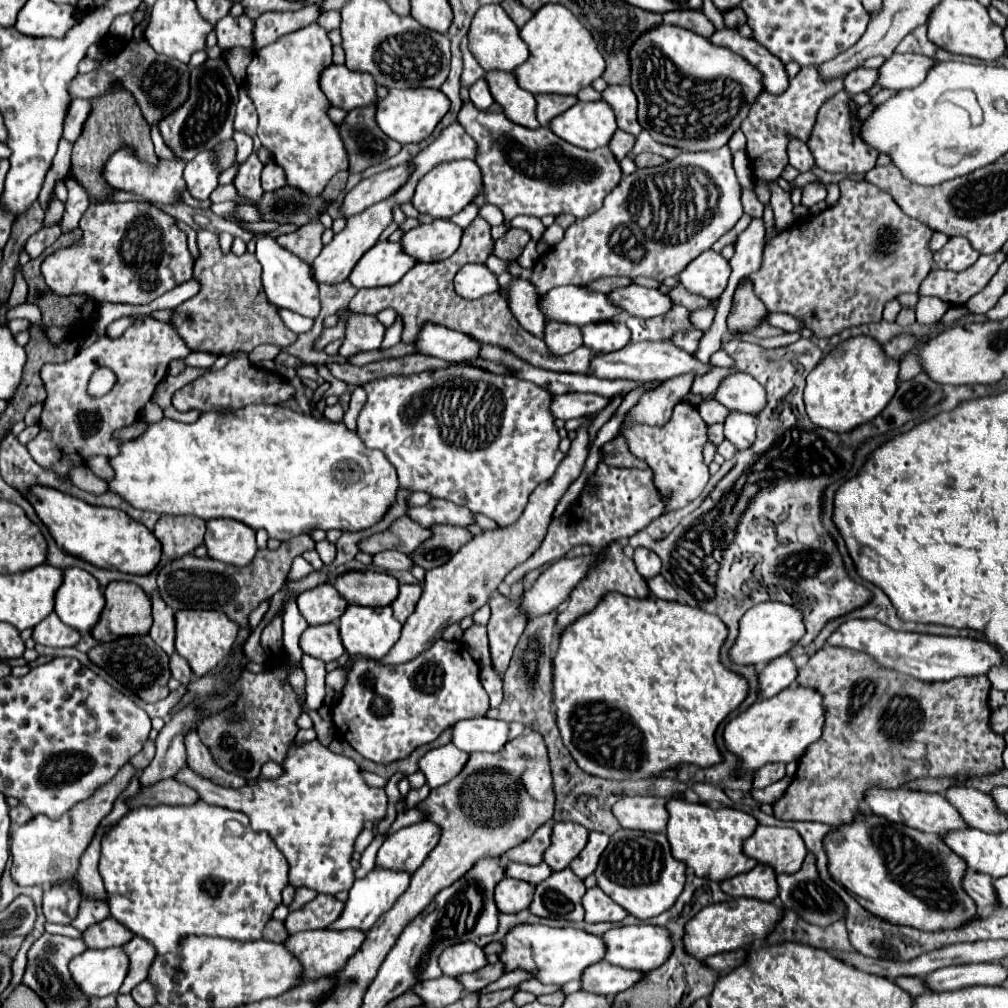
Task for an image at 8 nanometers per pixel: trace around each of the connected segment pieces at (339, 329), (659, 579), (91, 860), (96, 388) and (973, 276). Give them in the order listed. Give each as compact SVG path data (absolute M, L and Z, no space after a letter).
M339 322L335 328L327 328L327 330L323 330L321 332L321 336L315 340L315 344L313 344L313 348L315 350L323 350L329 342L333 342L333 340L339 340L341 336L343 336L343 332L345 332L345 328L343 328L343 322Z
M661 574L649 578L649 580L647 580L647 586L649 586L651 594L657 596L657 598L663 598L663 600L677 600L677 592L673 590L673 586L671 586Z
M99 830L99 832L97 832L97 836L95 836L93 842L89 844L89 848L85 850L85 854L83 854L83 858L81 858L79 872L77 872L77 880L81 880L85 896L91 896L91 898L107 898L107 896L105 896L103 882L101 882L101 876L99 876L99 872L97 872L99 842L101 842L101 836L103 836L103 834L105 834L105 830Z
M99 368L93 376L91 376L91 382L89 382L89 394L91 396L103 396L107 394L115 384L115 374L107 368Z
M1003 252L979 256L979 260L963 272L933 270L919 288L919 296L937 296L951 306L965 306L971 296L981 292L1005 262Z

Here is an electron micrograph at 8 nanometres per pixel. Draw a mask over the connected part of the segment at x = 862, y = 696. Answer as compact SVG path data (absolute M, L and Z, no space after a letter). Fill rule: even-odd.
M827 644L815 652L803 668L799 668L797 684L821 692L825 726L821 738L813 742L799 758L795 778L785 794L771 804L773 816L779 820L817 820L829 826L837 826L851 822L855 814L859 814L857 802L863 798L865 788L873 784L899 788L905 782L923 776L983 776L1003 768L1001 754L1005 740L989 728L991 710L987 708L987 696L991 682L987 676L921 684L921 680L913 680L911 676L901 676L899 672L881 668L871 656L865 656L863 652ZM917 742L925 748L925 756L913 760L905 756L905 752Z

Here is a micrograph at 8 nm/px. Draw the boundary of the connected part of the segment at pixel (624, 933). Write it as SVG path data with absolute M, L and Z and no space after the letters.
M651 924L621 926L621 928L607 930L601 938L605 942L605 956L603 956L603 960L613 964L613 966L621 966L621 968L629 968L629 970L649 972L649 970L661 966L671 954L669 932L665 928L661 928L661 926L651 926Z

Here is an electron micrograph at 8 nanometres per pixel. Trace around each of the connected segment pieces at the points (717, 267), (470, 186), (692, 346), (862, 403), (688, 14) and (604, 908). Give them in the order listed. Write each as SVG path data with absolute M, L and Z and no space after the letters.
M707 250L679 274L679 282L693 294L717 300L727 288L729 274L729 260L713 250Z
M475 160L441 162L419 180L411 204L421 214L429 214L433 218L451 218L453 214L463 210L467 204L471 204L477 198L477 194L481 192L481 188L483 188L483 176L481 176L481 168L477 166Z
M693 330L693 332L685 332L685 334L677 334L673 336L673 342L679 344L679 348L683 348L685 352L695 352L697 350L697 342L703 336L701 330Z
M851 336L835 346L807 376L805 408L813 424L847 432L861 422L875 418L893 398L897 390L899 362L889 358L883 344L873 336Z
M671 10L671 12L663 14L663 22L687 28L705 38L713 36L713 32L715 32L713 22L701 10Z
M599 886L587 890L587 894L583 896L583 908L585 922L621 922L627 916L627 912Z

